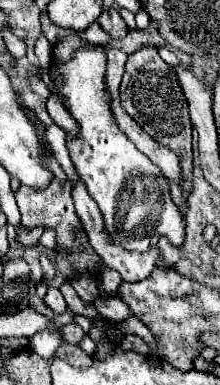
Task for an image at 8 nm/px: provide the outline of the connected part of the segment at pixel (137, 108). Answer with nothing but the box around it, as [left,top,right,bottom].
[120,45,192,193]

